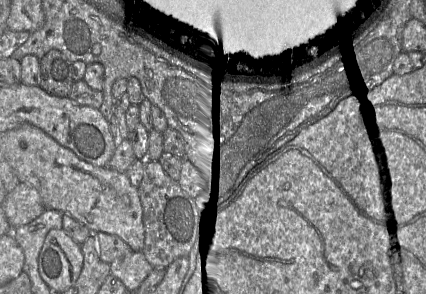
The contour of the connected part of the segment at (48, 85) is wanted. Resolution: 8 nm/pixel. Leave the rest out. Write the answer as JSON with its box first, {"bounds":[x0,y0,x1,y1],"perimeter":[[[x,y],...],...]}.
{"bounds":[39,49,73,97],"perimeter":[[[52,49],[40,59],[39,86],[48,94],[57,97],[69,97],[73,79],[73,62],[59,50]]]}

